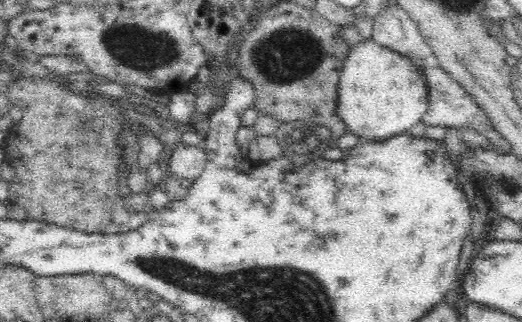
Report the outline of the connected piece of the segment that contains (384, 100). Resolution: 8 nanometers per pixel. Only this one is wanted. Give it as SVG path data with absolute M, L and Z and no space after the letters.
M372 38L351 45L341 70L335 108L345 122L345 130L366 141L380 141L407 133L411 126L422 122L429 106L429 91L418 65L421 64L380 46Z

